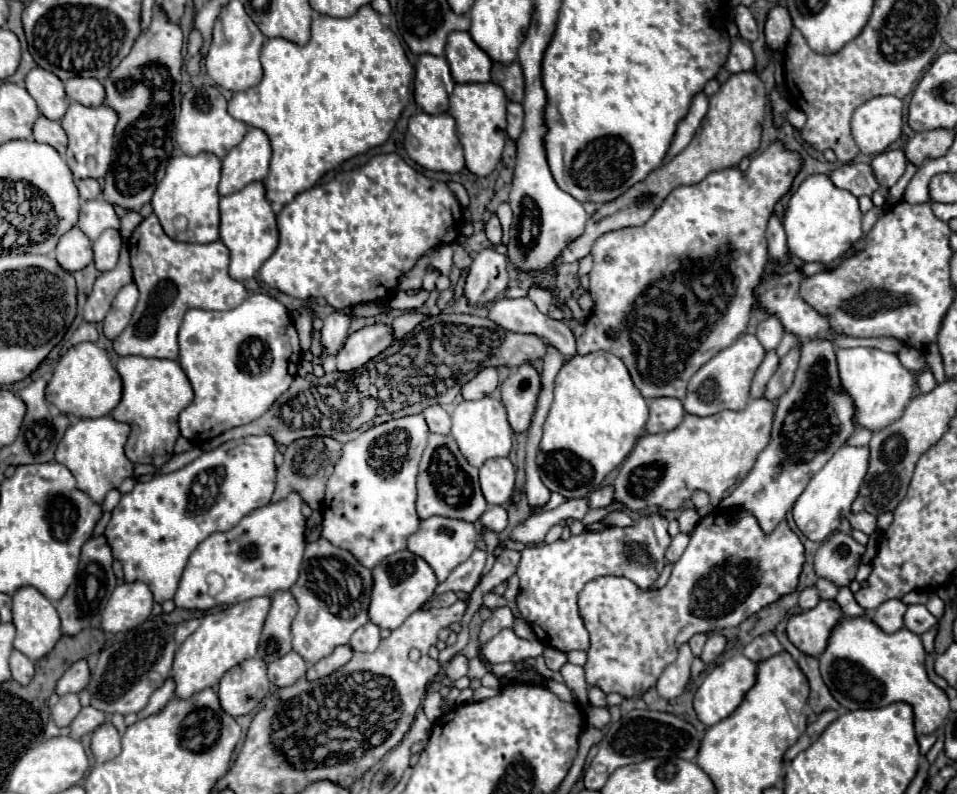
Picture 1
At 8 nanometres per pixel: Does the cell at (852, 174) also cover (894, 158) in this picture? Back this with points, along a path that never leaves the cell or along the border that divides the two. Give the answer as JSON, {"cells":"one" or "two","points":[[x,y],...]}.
{"cells":"two","points":[[871,167],[872,172],[875,174],[875,177],[879,182],[881,190]]}

